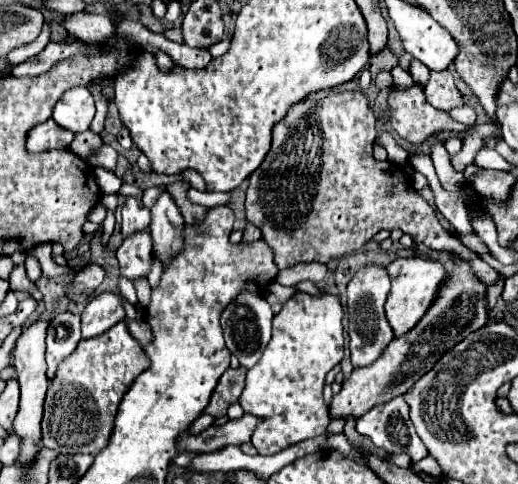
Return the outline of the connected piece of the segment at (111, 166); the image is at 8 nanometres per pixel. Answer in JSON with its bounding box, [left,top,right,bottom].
[87,144,117,172]

